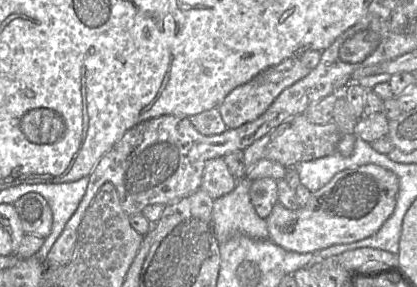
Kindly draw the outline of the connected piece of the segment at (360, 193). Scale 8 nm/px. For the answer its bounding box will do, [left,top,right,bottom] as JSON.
[265,164,399,253]

